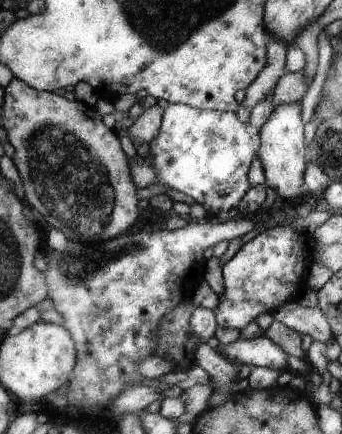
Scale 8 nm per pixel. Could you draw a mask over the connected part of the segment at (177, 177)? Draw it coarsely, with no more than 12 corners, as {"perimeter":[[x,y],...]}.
{"perimeter":[[165,103],[140,188],[164,183],[217,215],[251,187],[235,112]]}

